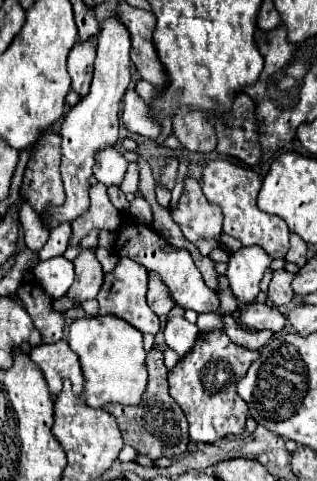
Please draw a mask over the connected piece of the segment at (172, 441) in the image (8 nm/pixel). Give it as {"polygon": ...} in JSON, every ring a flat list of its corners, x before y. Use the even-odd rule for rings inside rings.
{"polygon":[[152,347,146,355,146,369,148,369,148,385,146,393,142,395,140,405,136,407,124,407,124,405,104,405,108,413,112,413,118,421,118,427,122,431,124,443,134,447,140,455,146,455,150,459,160,457,180,457,188,449,188,423,180,409,180,405,170,397,168,393,168,369,162,359,162,351]]}

